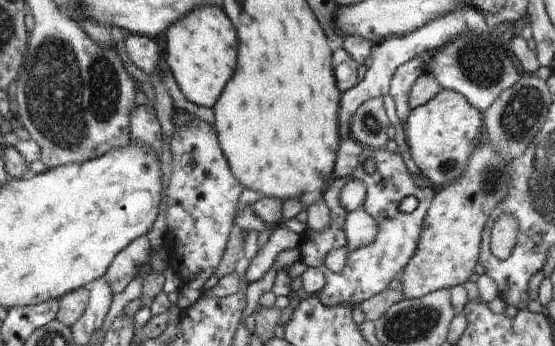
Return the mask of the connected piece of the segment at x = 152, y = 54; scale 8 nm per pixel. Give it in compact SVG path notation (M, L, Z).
M125 33L126 51L132 63L142 69L147 75L162 65L163 61L158 54L158 46L151 37Z

